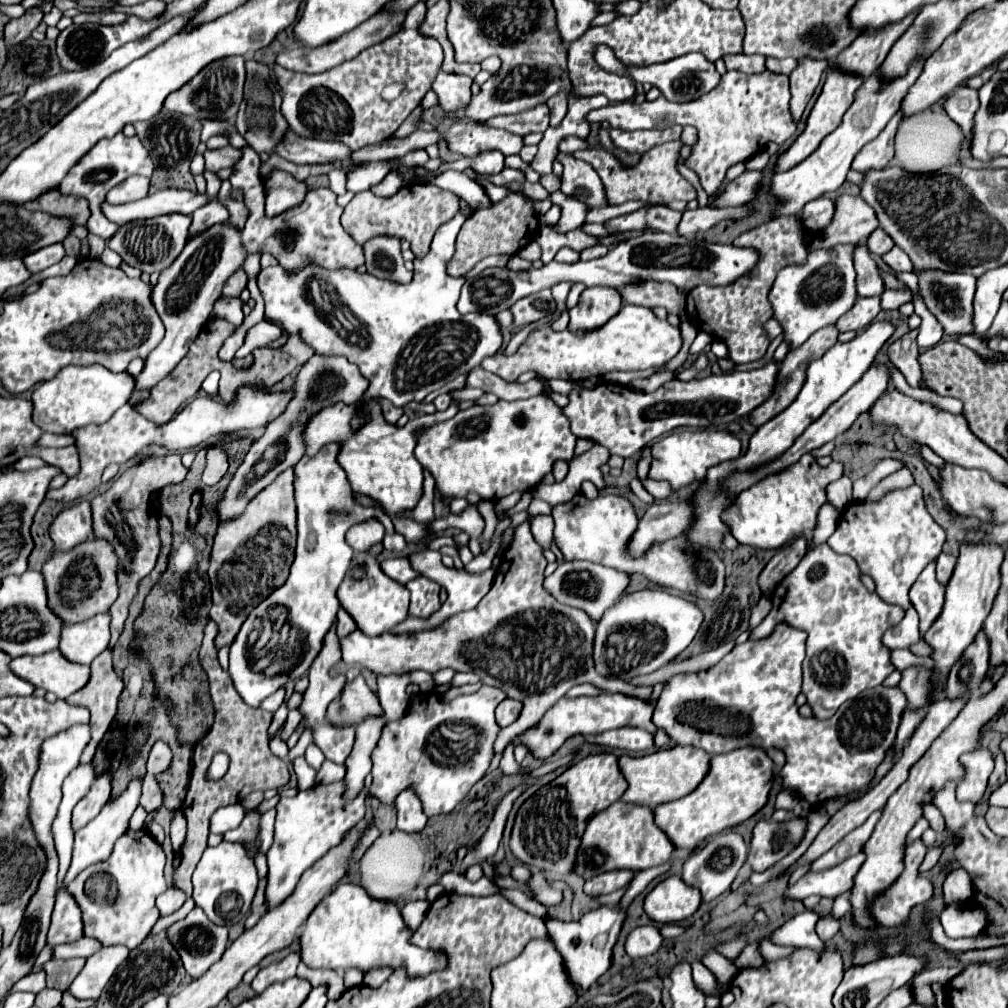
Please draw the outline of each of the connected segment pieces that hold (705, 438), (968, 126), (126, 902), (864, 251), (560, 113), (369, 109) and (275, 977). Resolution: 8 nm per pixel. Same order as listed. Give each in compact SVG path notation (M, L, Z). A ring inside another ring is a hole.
M683 430L683 432L673 432L671 436L655 442L651 446L653 462L649 468L649 478L653 480L667 480L671 484L671 490L679 490L691 482L703 482L707 476L707 470L727 462L735 460L741 454L741 442L723 430Z
M957 86L953 90L953 94L949 94L949 98L945 98L943 102L945 112L949 114L949 118L961 128L965 140L963 140L963 148L969 150L969 136L973 130L973 116L979 108L979 98L977 98L977 90L963 86Z
M127 830L115 844L109 860L103 862L103 872L109 874L115 882L117 894L115 898L95 898L85 896L85 880L93 874L91 868L85 868L73 884L69 884L69 894L77 900L81 908L81 918L85 920L85 936L95 938L101 946L127 946L129 950L137 948L151 932L153 924L159 918L159 910L155 906L155 898L167 890L167 882L163 878L165 852L155 842L155 838L147 830Z
M867 246L855 250L855 270L857 270L857 294L859 296L881 296L885 284L881 282L879 268L871 258Z
M557 92L557 96L551 96L547 100L547 106L551 108L551 126L557 126L563 120L565 112L567 112L567 96L565 96L565 92Z
M425 2L415 4L395 36L363 50L357 58L327 72L309 76L275 66L277 84L283 92L281 112L293 132L319 140L339 140L351 150L377 144L395 134L405 118L419 106L421 98L431 88L433 78L441 70L441 46L437 40L425 38L417 32L417 26L425 18L425 10ZM387 86L395 86L397 92L389 96L385 92Z
M295 952L295 954L289 954L287 958L283 958L281 962L263 968L263 970L255 976L255 980L253 980L253 984L251 984L253 990L255 990L257 994L261 994L261 992L263 992L265 988L269 988L271 984L275 984L275 982L285 982L287 978L293 978L299 962L301 962L301 958L299 958L299 954Z

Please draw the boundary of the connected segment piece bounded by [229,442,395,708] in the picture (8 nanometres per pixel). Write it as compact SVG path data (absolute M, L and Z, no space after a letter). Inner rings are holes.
M331 442L325 444L315 456L303 456L301 462L297 462L295 466L295 500L297 500L297 548L295 548L295 560L291 564L291 574L285 580L285 584L281 588L277 588L277 592L271 592L251 614L249 620L245 620L245 624L241 626L241 632L237 634L237 640L231 644L231 654L229 654L229 674L233 676L235 688L239 692L239 696L243 698L243 702L251 708L259 708L259 704L271 696L275 690L279 690L281 686L285 686L291 680L303 678L315 656L319 654L321 646L323 646L323 638L329 632L329 628L335 622L337 610L339 610L339 600L335 596L347 568L353 556L351 546L345 542L345 534L351 526L367 522L367 520L379 520L387 534L393 534L393 524L389 520L389 516L381 516L383 512L371 506L361 506L351 492L349 480L345 476L345 470L339 466L337 462L337 454L339 454L341 444ZM293 626L299 628L299 636L293 636L283 642L279 642L279 634L281 630L287 630Z

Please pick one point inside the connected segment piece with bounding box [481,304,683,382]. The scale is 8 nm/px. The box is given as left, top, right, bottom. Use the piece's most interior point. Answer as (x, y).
(635, 339)

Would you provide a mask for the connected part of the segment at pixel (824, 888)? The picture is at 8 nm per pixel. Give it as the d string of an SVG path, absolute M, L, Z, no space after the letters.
M859 852L827 870L807 872L797 884L787 888L787 896L791 900L805 900L807 896L837 898L843 892L851 890L853 876L859 872L863 860L865 860L865 854Z

